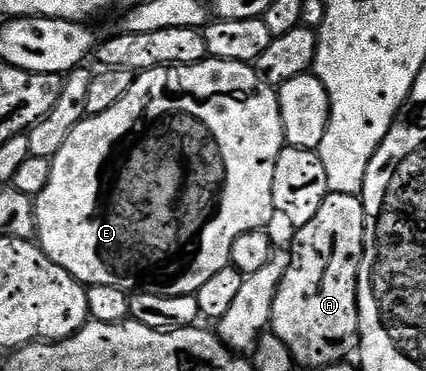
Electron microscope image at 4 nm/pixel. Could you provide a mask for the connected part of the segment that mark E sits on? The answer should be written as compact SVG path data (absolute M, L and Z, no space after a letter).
M208 57L199 63L138 72L133 85L129 85L129 93L125 93L125 97L121 97L121 101L117 101L113 109L105 109L105 113L88 115L82 119L51 160L49 181L45 189L34 196L37 221L35 234L39 248L46 253L49 261L57 261L57 265L61 265L65 273L87 287L113 285L113 289L140 295L153 293L157 297L194 296L197 289L205 285L205 281L210 281L220 269L229 266L233 241L237 241L241 233L262 231L271 218L276 218L277 212L273 205L273 169L284 146L279 92L255 72L252 64Z

